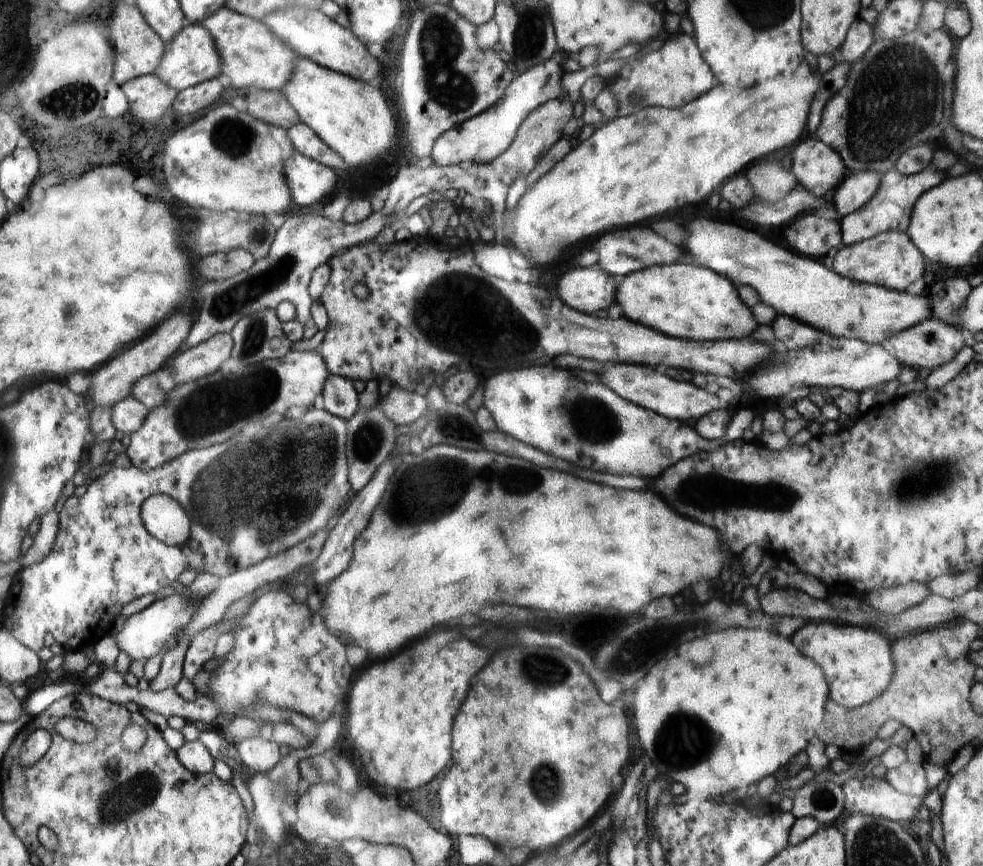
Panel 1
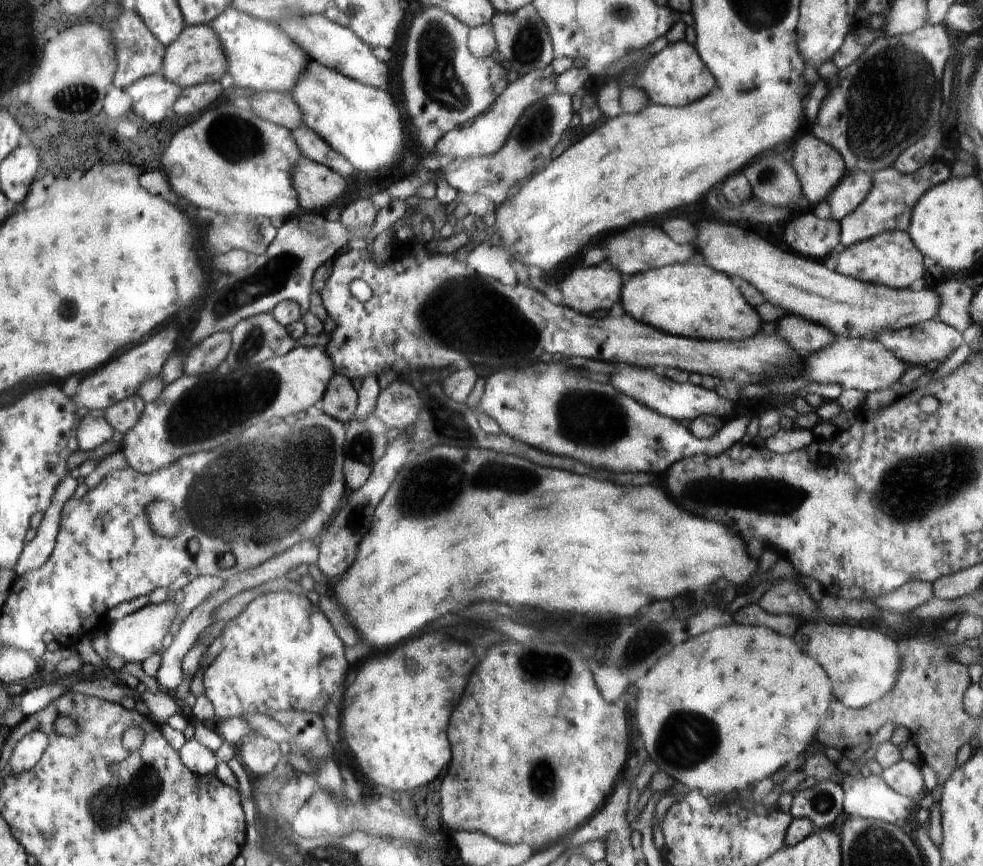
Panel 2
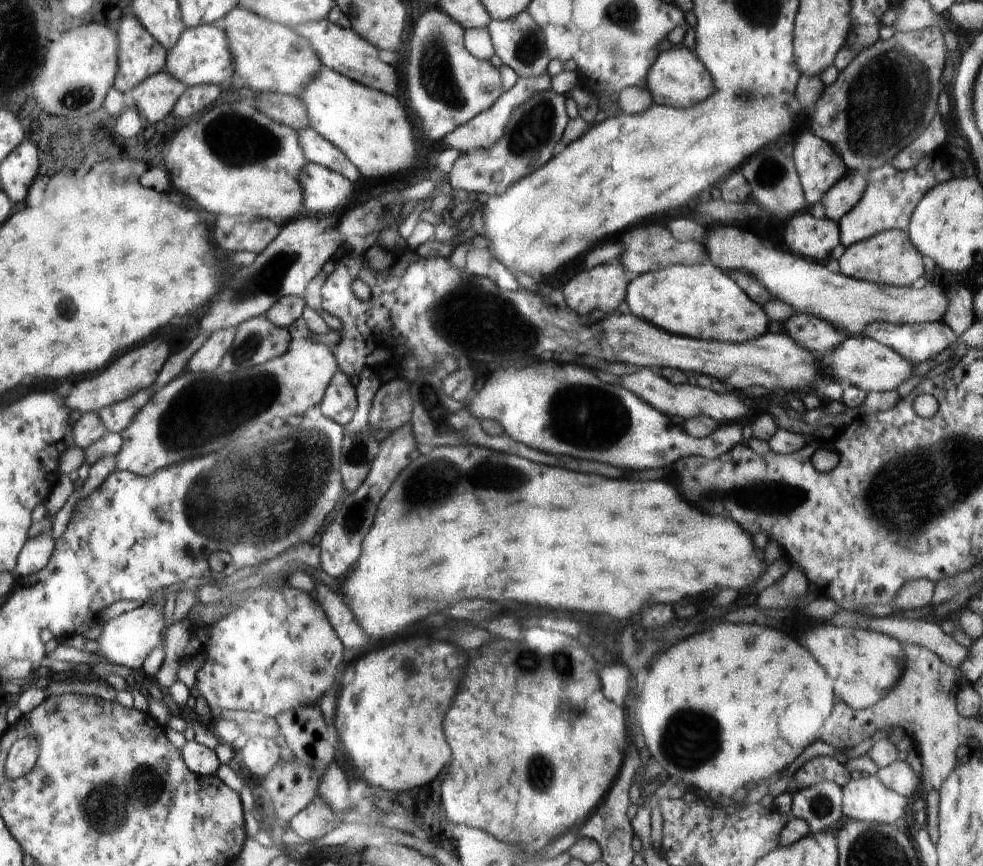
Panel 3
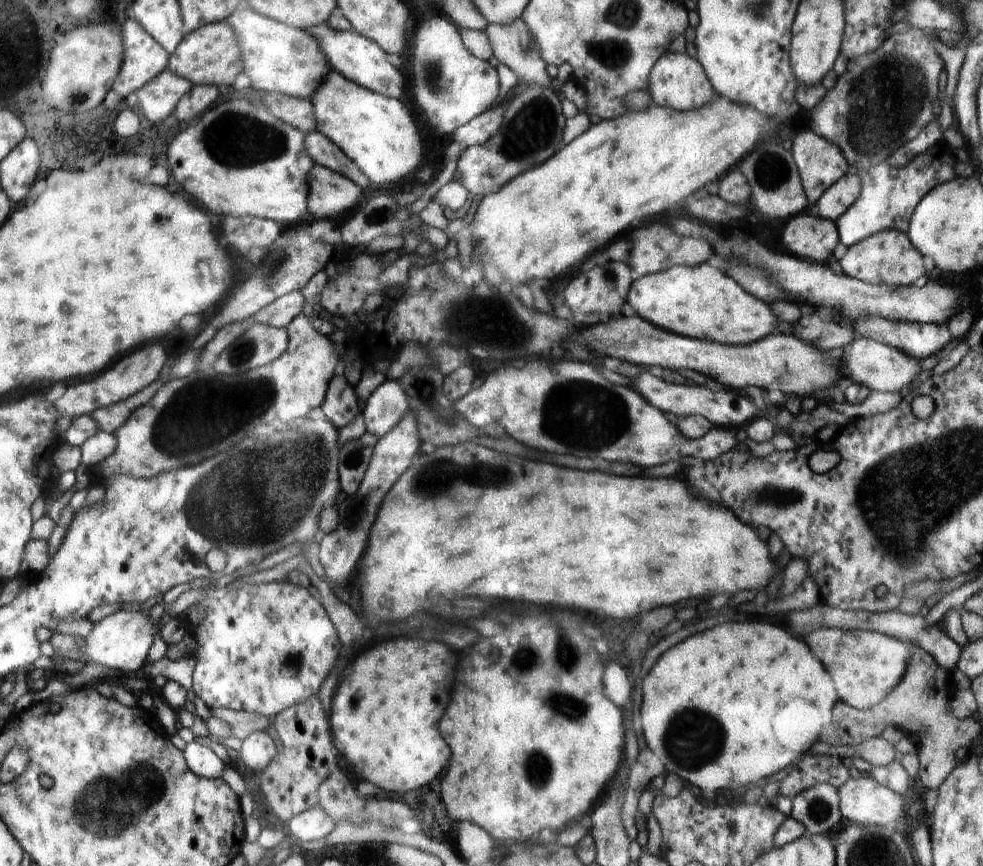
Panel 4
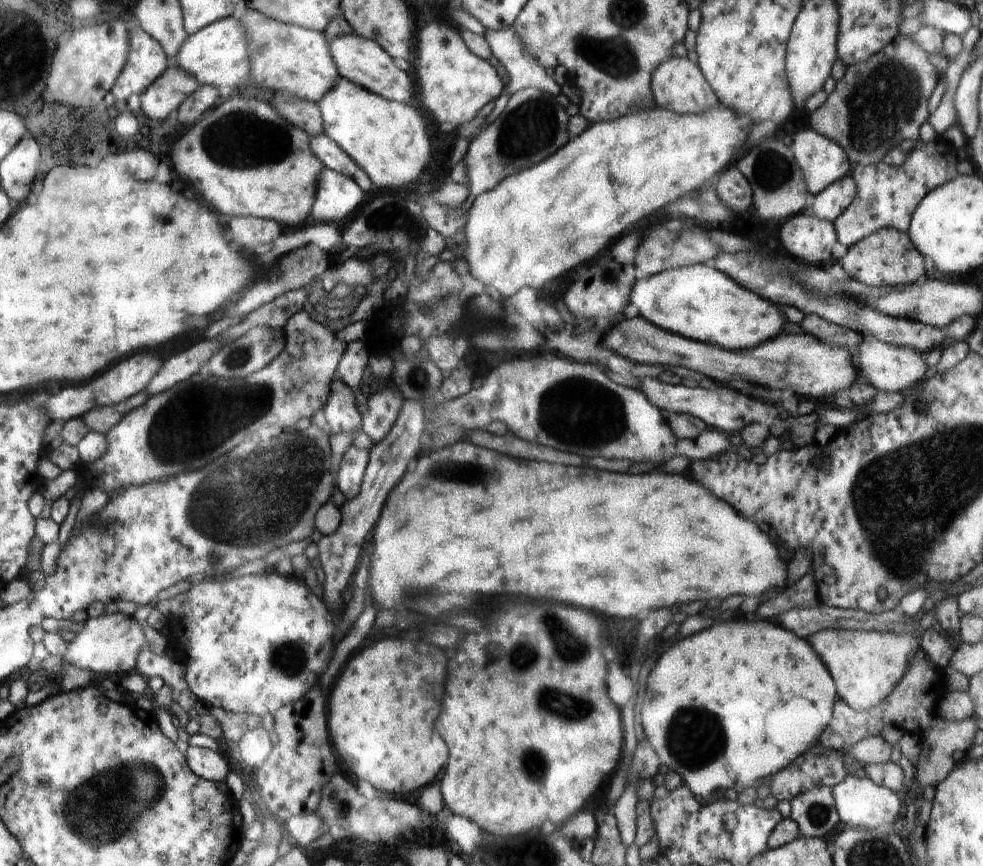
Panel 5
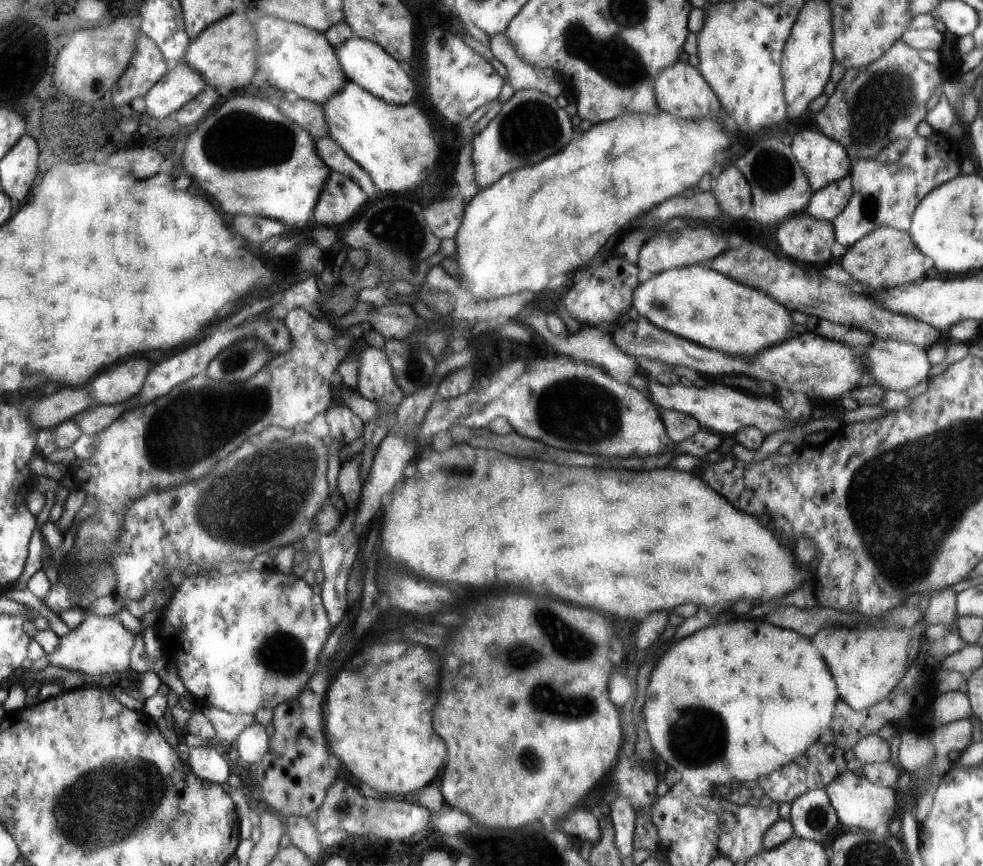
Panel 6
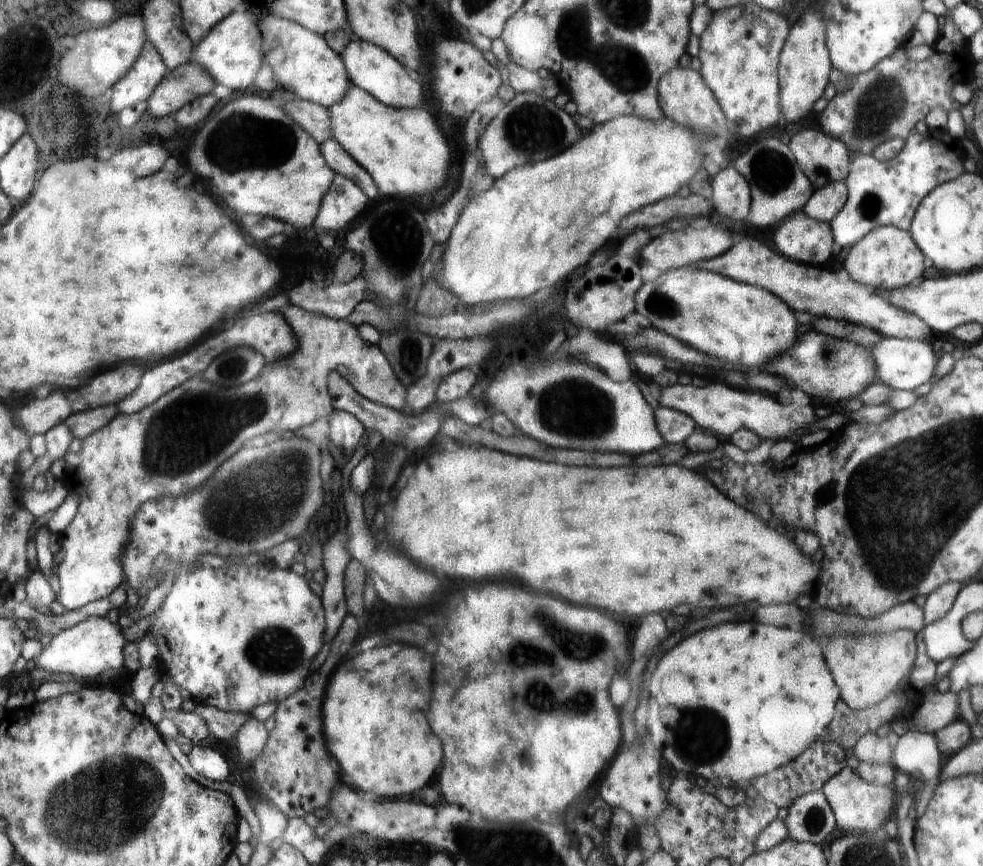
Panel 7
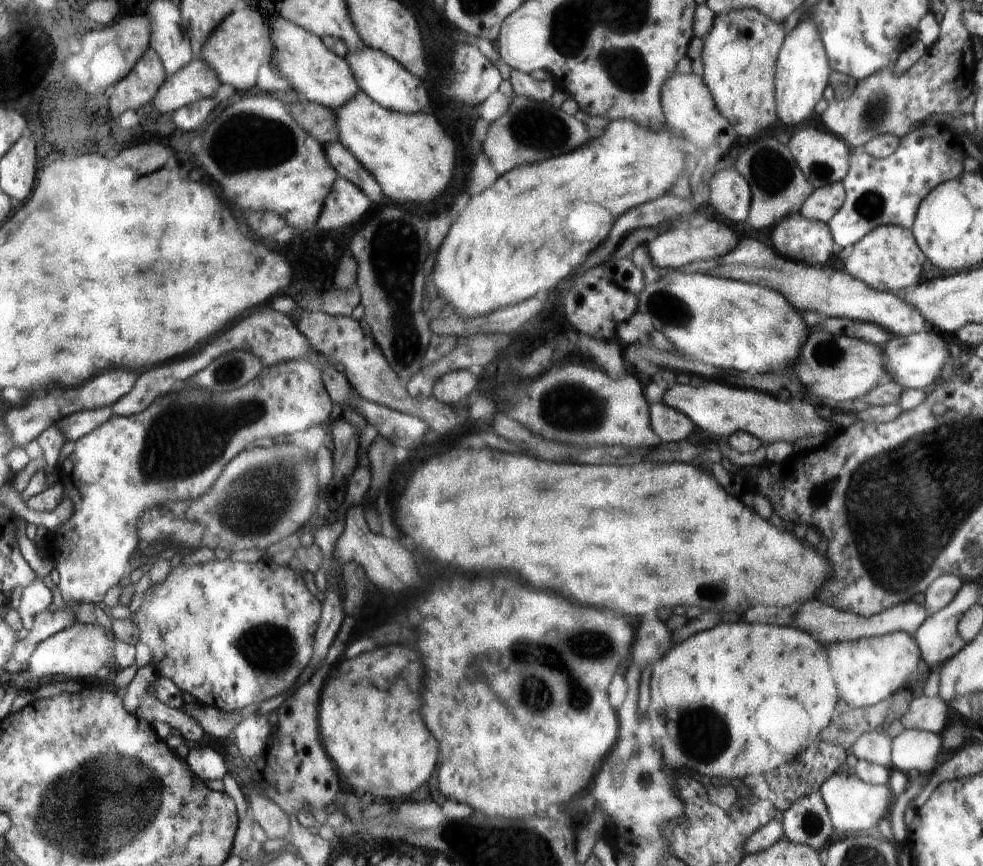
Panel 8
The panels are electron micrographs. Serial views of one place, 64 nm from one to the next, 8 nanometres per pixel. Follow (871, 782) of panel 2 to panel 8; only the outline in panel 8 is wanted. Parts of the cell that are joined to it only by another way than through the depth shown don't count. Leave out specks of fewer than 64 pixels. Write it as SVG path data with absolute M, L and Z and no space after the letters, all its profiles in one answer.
M848 769L836 773L827 779L819 791L826 804L826 811L830 815L832 826L840 832L852 835L860 830L870 830L878 826L882 818L889 817L892 804L890 804L891 789L889 785L871 785L860 780L855 774L849 774Z

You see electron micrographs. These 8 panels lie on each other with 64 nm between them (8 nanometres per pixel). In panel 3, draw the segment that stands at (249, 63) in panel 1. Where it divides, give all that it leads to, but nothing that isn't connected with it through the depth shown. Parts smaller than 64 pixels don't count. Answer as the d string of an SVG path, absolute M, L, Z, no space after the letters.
M238 5L218 25L227 32L235 56L236 84L254 92L299 96L322 66L311 44L293 28L262 18Z

